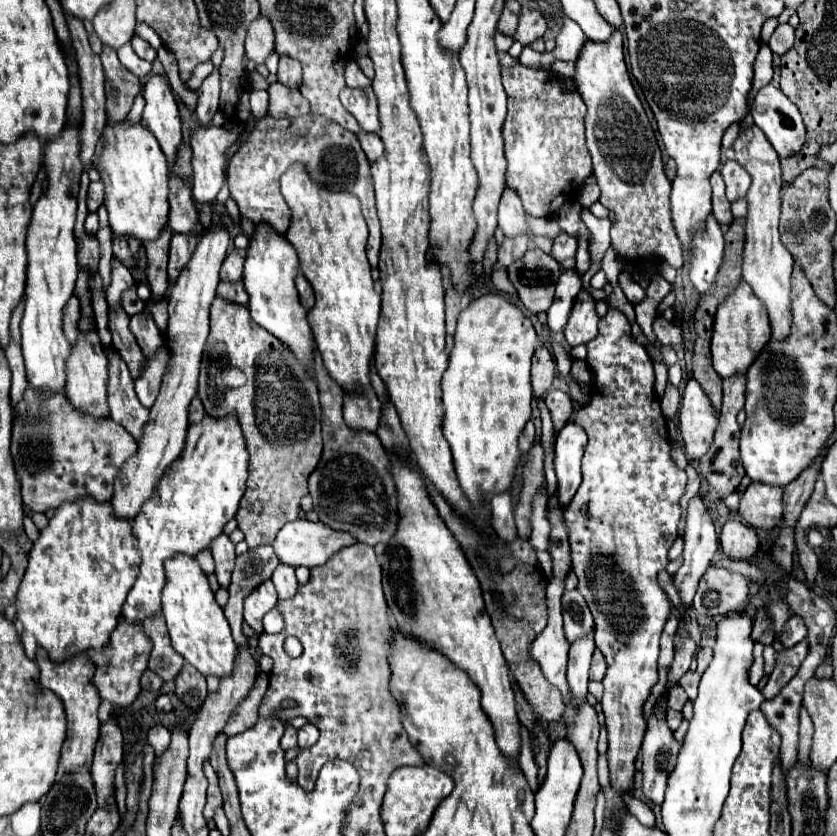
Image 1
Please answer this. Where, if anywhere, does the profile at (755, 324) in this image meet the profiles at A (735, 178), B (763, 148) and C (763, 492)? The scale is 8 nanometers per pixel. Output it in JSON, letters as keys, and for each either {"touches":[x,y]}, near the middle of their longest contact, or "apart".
{"A":"apart","B":{"touches":[762,303]},"C":"apart"}

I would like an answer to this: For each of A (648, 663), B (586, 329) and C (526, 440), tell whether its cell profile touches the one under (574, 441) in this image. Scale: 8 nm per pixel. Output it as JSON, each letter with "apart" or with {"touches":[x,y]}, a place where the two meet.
{"A":{"touches":[581,460]},"B":"apart","C":"apart"}

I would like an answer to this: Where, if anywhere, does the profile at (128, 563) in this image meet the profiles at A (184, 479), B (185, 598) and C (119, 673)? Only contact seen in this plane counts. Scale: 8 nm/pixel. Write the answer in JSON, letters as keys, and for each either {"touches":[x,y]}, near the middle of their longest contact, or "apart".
{"A":{"touches":[138,568]},"B":"apart","C":{"touches":[109,639]}}

